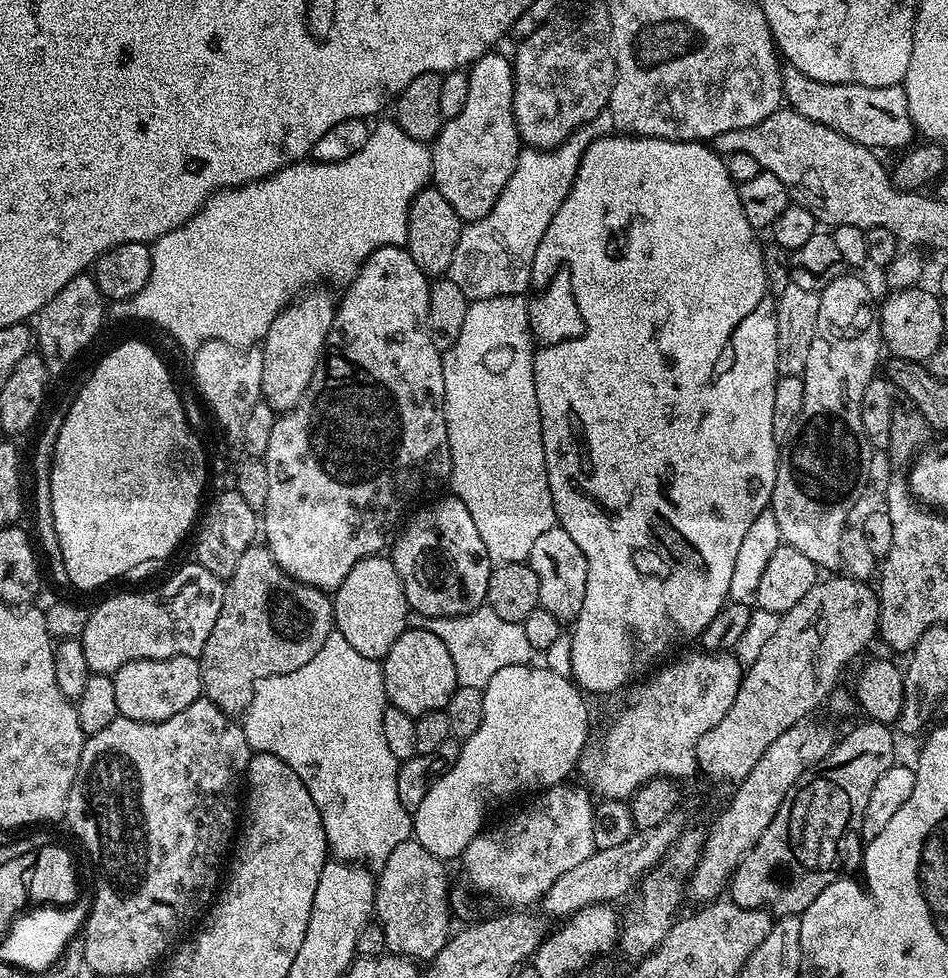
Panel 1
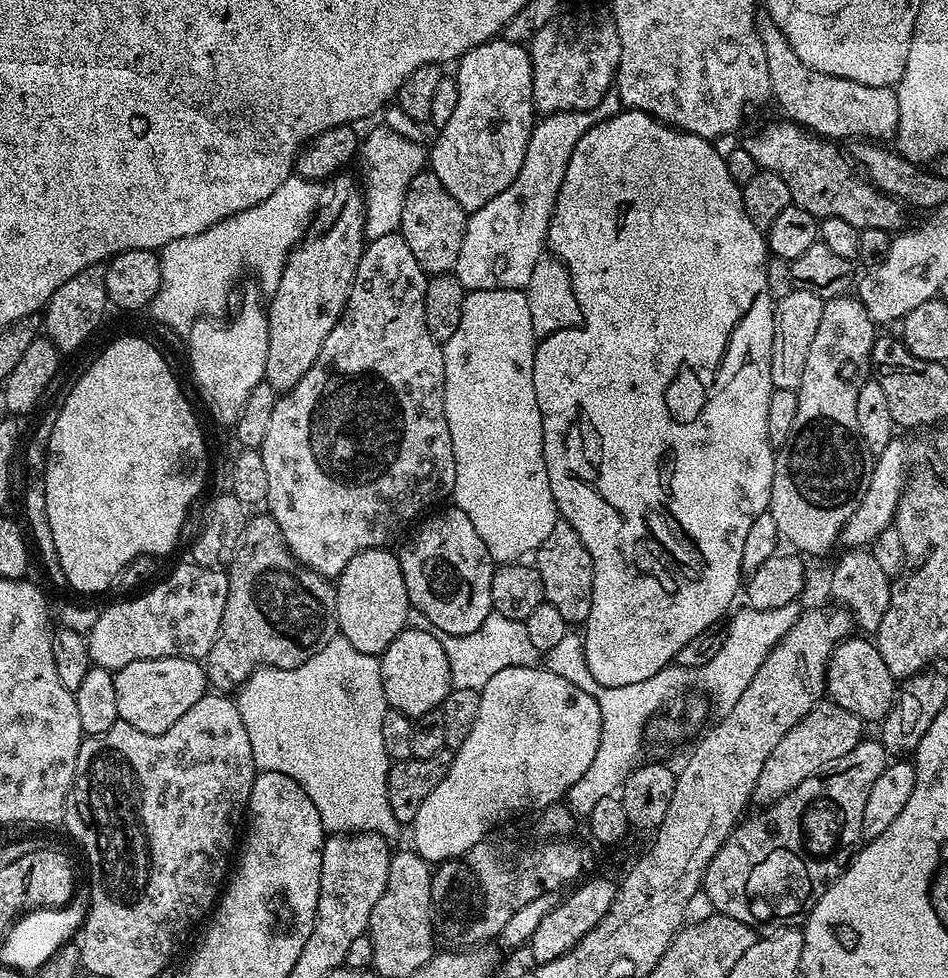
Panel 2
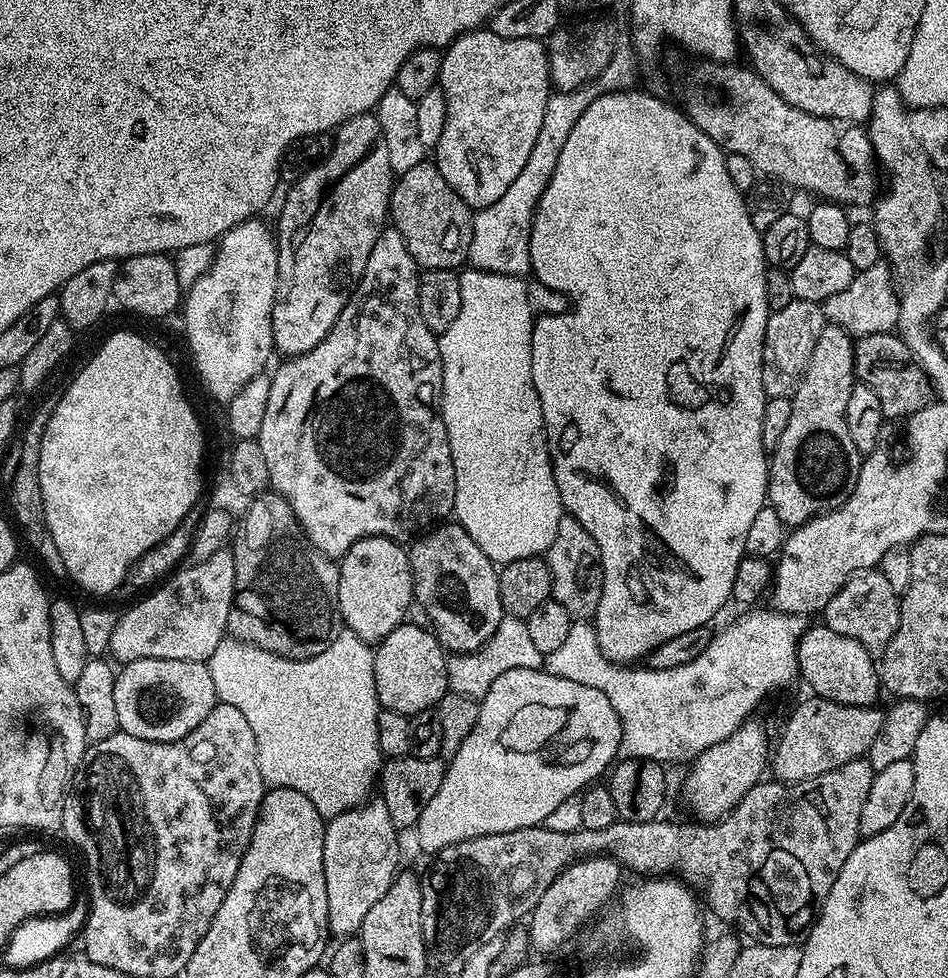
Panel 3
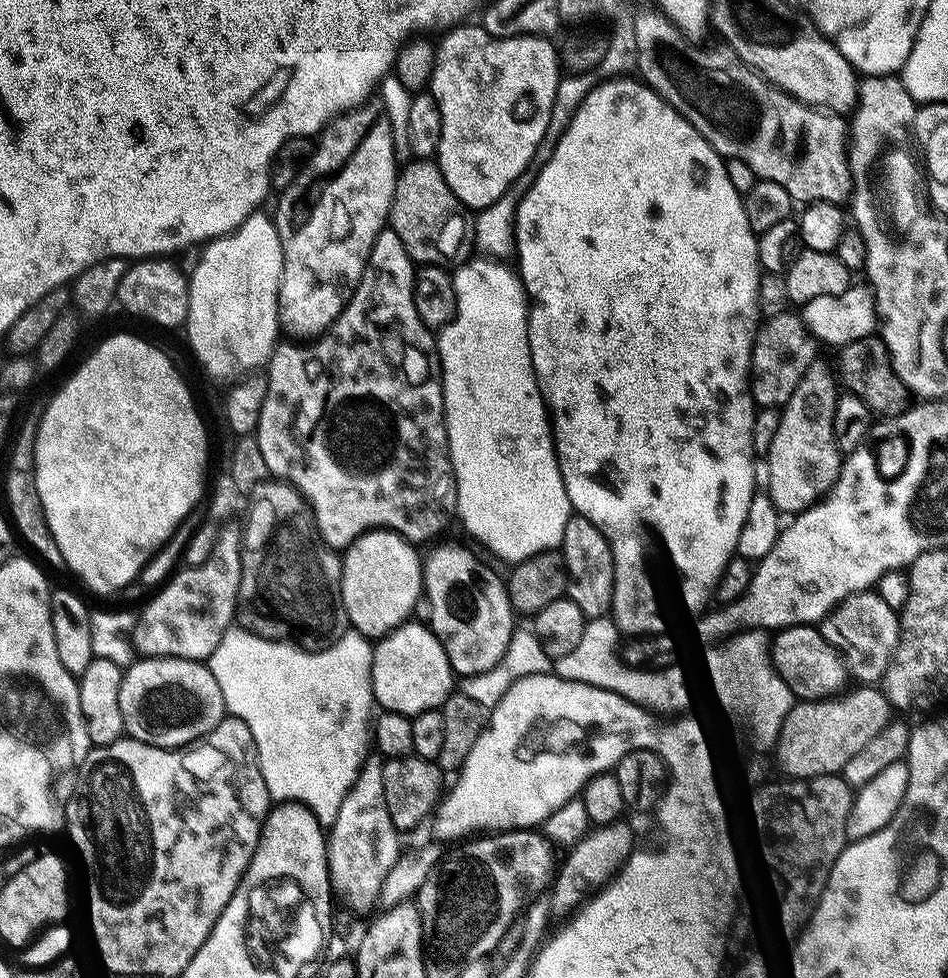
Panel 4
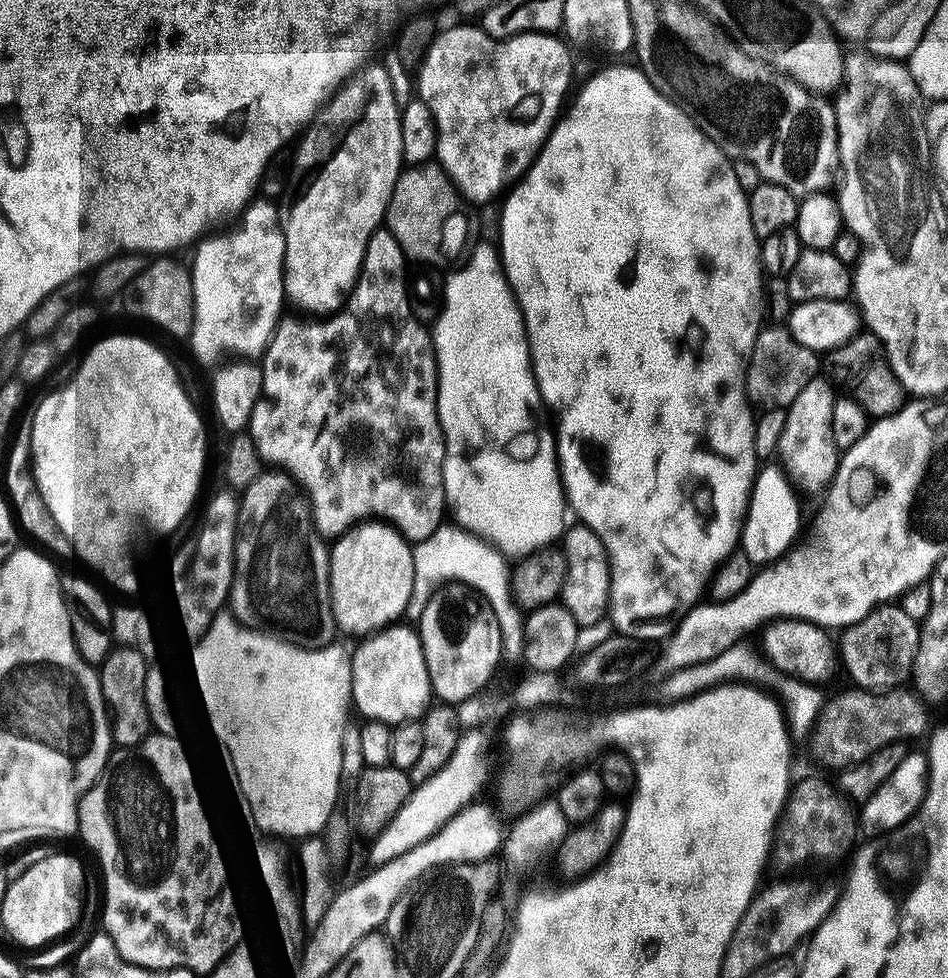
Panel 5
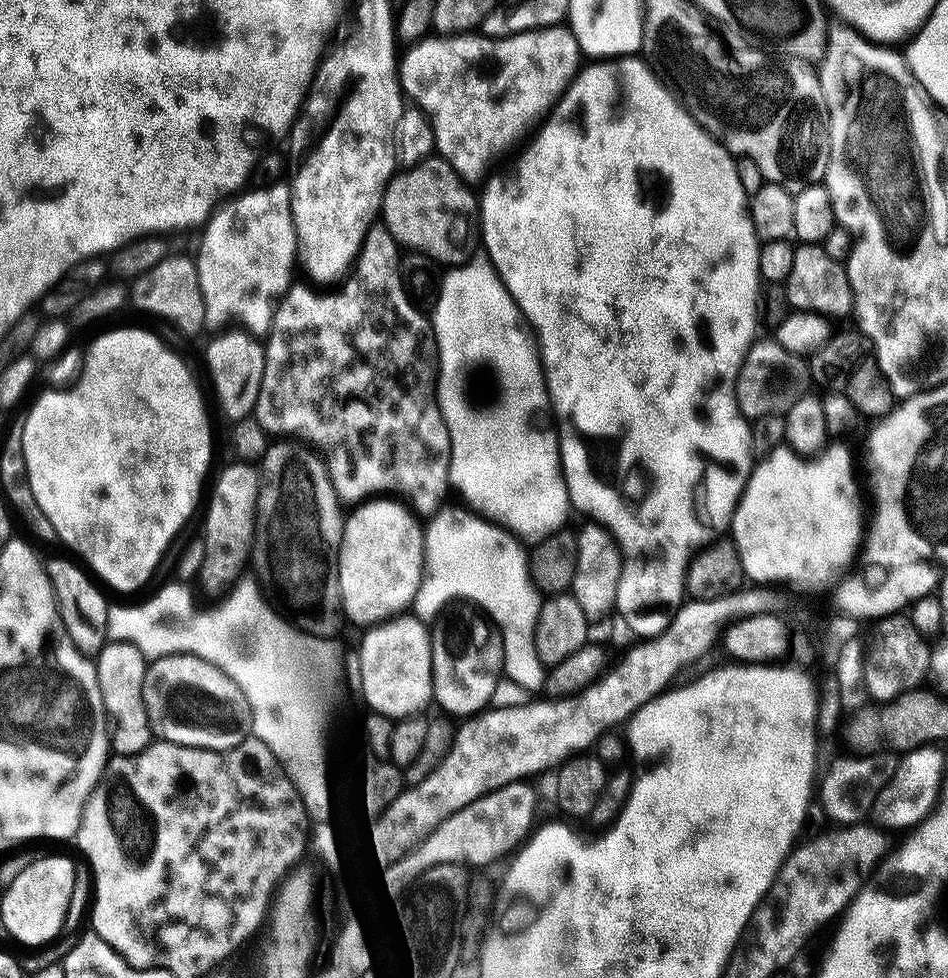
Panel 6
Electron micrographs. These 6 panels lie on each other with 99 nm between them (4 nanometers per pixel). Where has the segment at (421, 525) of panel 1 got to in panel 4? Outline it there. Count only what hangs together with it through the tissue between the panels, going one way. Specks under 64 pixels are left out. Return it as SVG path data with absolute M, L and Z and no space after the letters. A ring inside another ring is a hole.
M442 548L430 553L422 567L422 592L430 600L430 627L438 642L442 642L453 673L465 678L490 671L507 652L514 631L514 609L508 601L505 581L458 548Z

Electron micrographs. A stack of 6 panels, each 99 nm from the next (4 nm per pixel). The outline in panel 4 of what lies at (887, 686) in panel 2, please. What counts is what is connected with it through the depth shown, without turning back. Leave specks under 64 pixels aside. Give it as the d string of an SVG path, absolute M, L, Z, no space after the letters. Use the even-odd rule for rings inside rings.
M795 624L793 628L779 629L771 641L770 651L777 672L799 691L801 688L808 692L804 694L809 697L835 696L845 687L844 679L849 679L848 666L840 649L820 632L819 627L811 624Z

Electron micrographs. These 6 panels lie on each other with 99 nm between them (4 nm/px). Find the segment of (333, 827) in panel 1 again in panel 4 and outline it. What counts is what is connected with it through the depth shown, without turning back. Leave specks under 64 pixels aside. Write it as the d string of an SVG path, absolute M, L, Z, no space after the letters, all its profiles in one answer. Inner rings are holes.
M233 626L206 661L222 690L225 709L250 728L257 762L271 799L304 804L321 826L330 826L335 821L339 806L370 751L370 721L374 716L373 647L369 637L349 630L329 648L307 652L289 641L268 640L247 628Z

